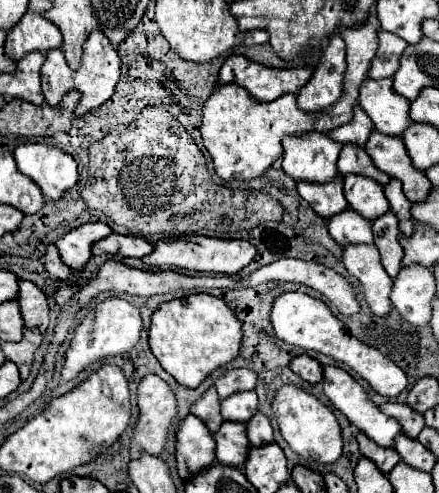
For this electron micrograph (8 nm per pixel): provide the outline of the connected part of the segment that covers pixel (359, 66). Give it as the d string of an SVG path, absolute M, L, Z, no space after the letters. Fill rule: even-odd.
M371 12L369 22L363 28L351 32L339 32L347 44L347 70L345 70L345 84L343 96L337 104L323 112L303 112L297 108L295 96L287 94L273 102L257 102L251 98L249 92L235 84L217 86L213 96L205 102L203 108L203 122L201 122L201 136L205 142L207 152L213 158L213 166L217 176L223 182L231 180L255 180L265 170L273 166L275 160L283 154L283 140L287 136L303 136L309 132L327 134L353 118L353 108L359 100L359 86L369 78L371 60L377 52L377 12Z

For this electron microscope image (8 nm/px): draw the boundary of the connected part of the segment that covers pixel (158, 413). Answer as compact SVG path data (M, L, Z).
M147 374L139 384L139 410L141 410L141 416L131 438L131 458L135 460L143 452L153 456L159 456L163 452L167 436L169 436L169 426L177 416L177 398L165 380L161 380L155 374Z

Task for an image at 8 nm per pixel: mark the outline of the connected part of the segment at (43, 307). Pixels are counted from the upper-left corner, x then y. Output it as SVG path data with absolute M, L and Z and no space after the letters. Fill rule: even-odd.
M19 280L19 306L23 314L25 328L37 328L45 334L49 326L49 304L47 296L27 280Z

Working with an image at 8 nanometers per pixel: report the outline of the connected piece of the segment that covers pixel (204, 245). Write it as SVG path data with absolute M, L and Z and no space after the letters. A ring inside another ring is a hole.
M197 236L195 240L159 240L151 252L151 256L145 256L143 262L153 268L169 266L169 268L183 268L183 270L195 270L195 272L209 272L209 274L225 274L233 276L241 268L245 268L255 258L255 248L247 240L221 240L221 238L207 238Z

